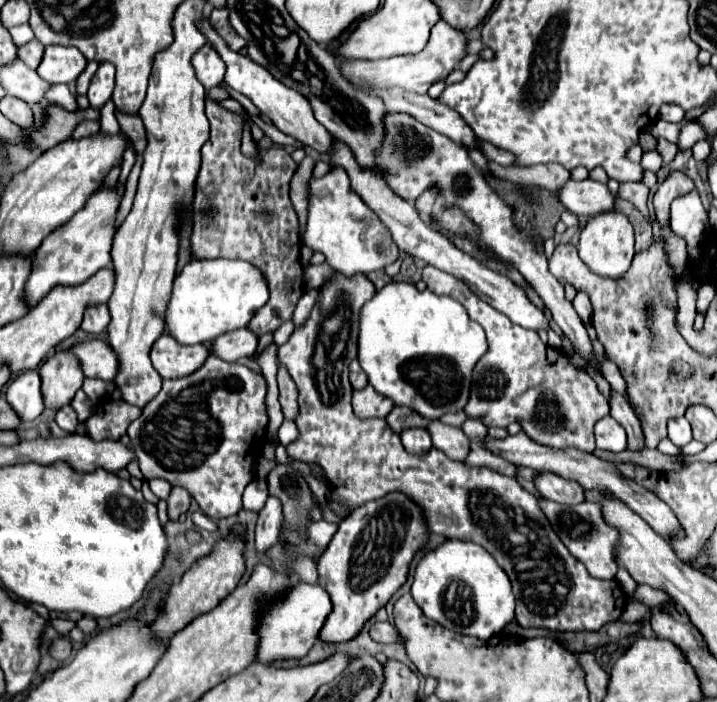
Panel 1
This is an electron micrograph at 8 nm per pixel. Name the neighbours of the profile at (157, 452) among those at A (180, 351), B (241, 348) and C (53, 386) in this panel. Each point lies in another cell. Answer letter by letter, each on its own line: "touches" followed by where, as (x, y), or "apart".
A: touches (189, 373)
B: touches (223, 359)
C: apart

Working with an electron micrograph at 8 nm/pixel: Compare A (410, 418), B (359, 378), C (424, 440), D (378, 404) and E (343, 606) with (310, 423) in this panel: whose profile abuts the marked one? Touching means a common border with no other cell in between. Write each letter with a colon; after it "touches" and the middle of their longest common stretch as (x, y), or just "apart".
A: touches (391, 427)
B: touches (348, 374)
C: touches (408, 451)
D: touches (357, 415)
E: touches (406, 495)

